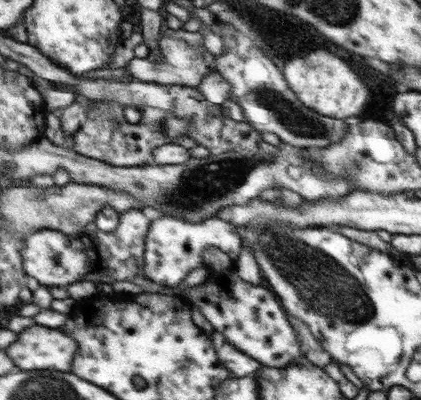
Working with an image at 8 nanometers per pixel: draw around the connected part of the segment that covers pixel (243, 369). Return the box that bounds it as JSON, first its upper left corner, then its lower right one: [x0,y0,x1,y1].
[213,331,261,376]

